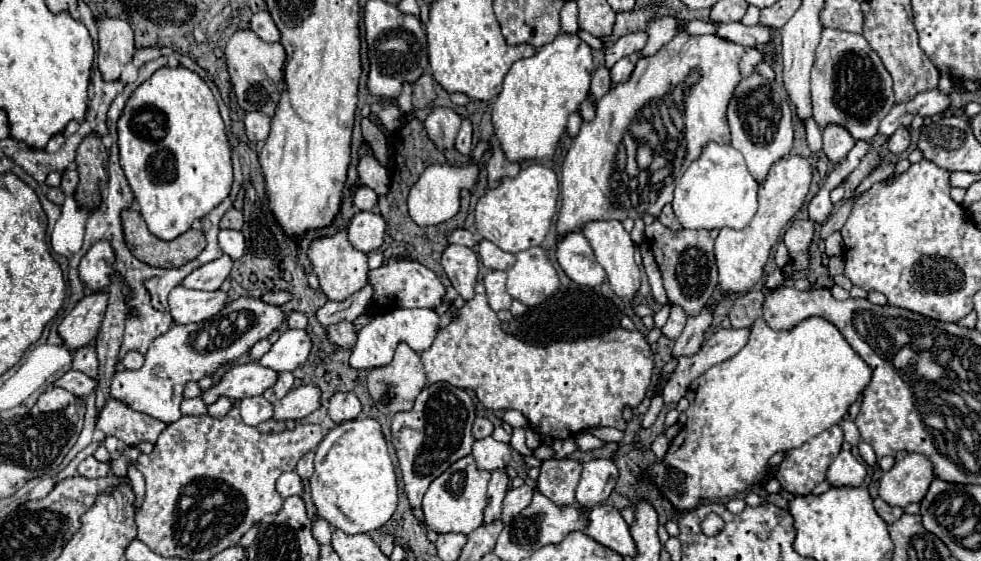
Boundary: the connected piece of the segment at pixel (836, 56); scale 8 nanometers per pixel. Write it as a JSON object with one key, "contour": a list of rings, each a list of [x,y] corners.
{"contour":[[[823,28],[811,70],[811,100],[813,120],[817,122],[819,130],[837,124],[845,128],[855,140],[869,142],[877,136],[881,120],[895,104],[893,80],[877,52],[871,52],[869,42],[861,34]]]}

